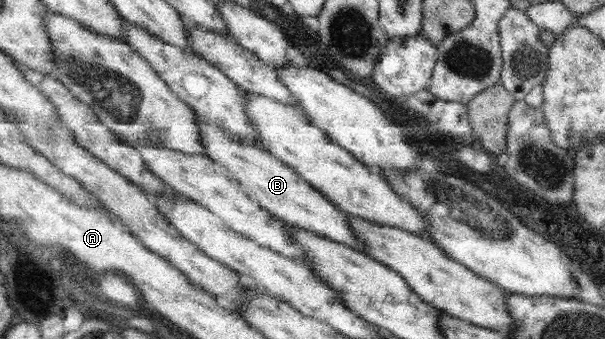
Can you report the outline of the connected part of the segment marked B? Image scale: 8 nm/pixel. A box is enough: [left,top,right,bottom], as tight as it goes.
[199,120,367,251]

